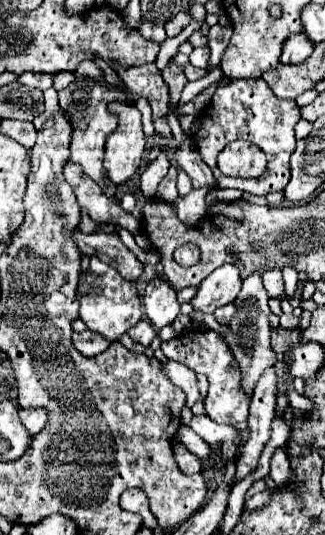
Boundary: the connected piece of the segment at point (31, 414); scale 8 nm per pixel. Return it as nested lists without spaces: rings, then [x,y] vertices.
[[[21,409],[21,411],[19,411],[19,419],[21,419],[23,427],[25,427],[31,435],[35,435],[35,433],[39,433],[39,431],[45,427],[45,423],[47,423],[47,411],[43,411],[43,409],[35,409],[35,411],[31,411],[31,409]]]

